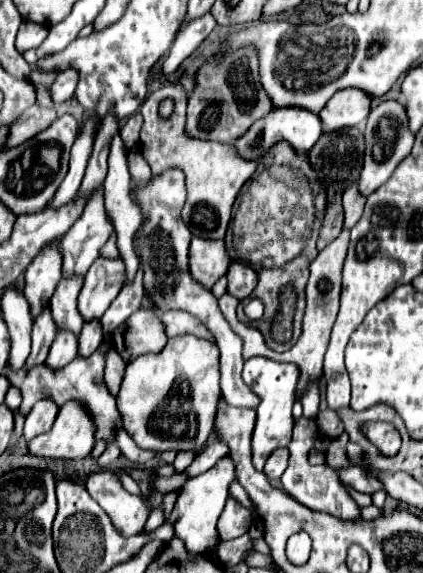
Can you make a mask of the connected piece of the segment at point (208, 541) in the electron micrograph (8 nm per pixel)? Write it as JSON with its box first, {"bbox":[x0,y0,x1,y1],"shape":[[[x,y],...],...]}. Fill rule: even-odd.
{"bbox":[163,456,235,554],"shape":[[[229,456],[221,458],[207,472],[191,478],[183,490],[163,496],[165,520],[175,528],[175,536],[183,540],[189,554],[211,554],[219,544],[217,520],[229,498],[229,484],[235,480],[235,464]]]}

